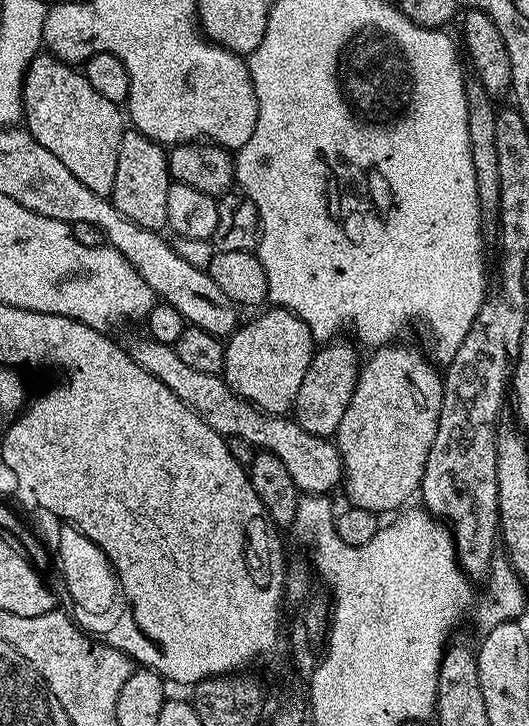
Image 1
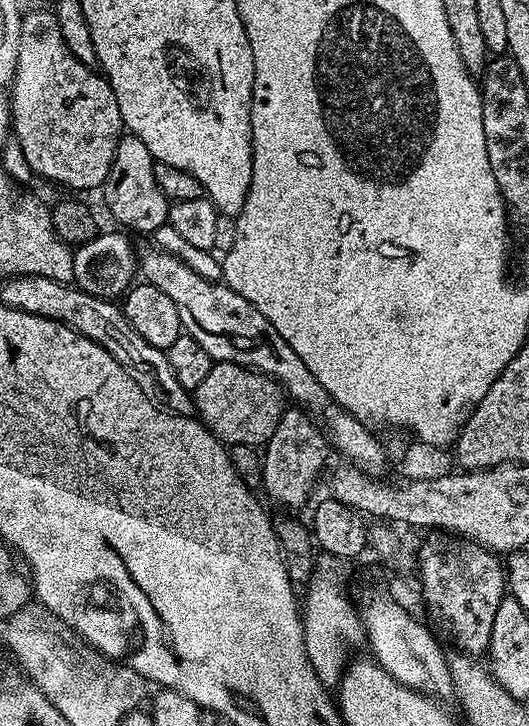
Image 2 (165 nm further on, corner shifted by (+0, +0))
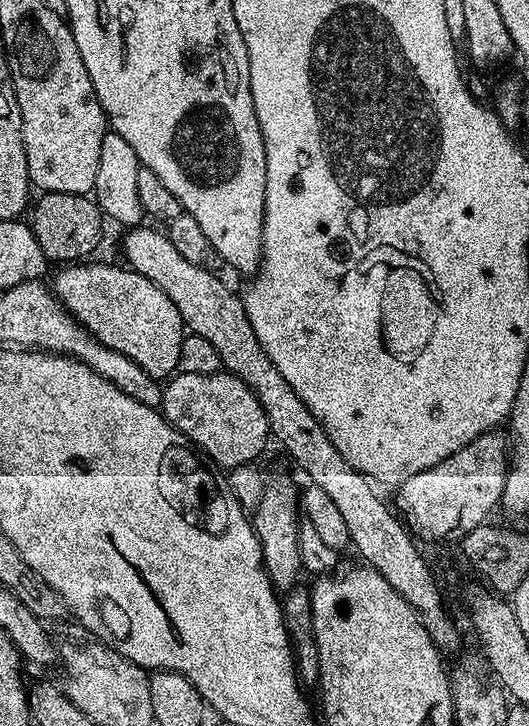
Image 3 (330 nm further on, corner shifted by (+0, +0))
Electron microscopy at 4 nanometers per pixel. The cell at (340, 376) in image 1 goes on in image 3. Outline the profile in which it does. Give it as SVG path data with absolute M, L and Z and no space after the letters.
M276 476L264 485L262 502L251 517L252 526L256 529L256 537L262 546L262 562L272 587L277 593L284 594L295 588L302 576L300 555L298 554L298 530L302 516L298 511L298 488L292 485L288 476Z

